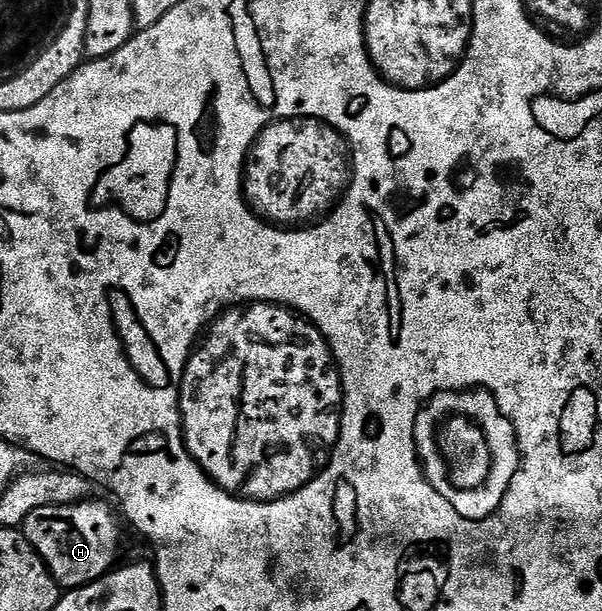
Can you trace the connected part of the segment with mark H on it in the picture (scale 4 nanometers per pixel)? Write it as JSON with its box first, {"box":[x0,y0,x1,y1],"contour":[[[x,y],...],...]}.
{"box":[23,501,121,589],"contour":[[[82,501],[70,503],[67,507],[44,507],[35,509],[23,524],[25,535],[31,541],[31,545],[39,553],[39,557],[45,562],[45,567],[53,575],[53,580],[65,589],[76,589],[93,583],[96,579],[102,579],[114,570],[118,562],[117,550],[121,547],[121,527],[113,516],[113,511],[105,503],[93,503],[94,501]]]}

